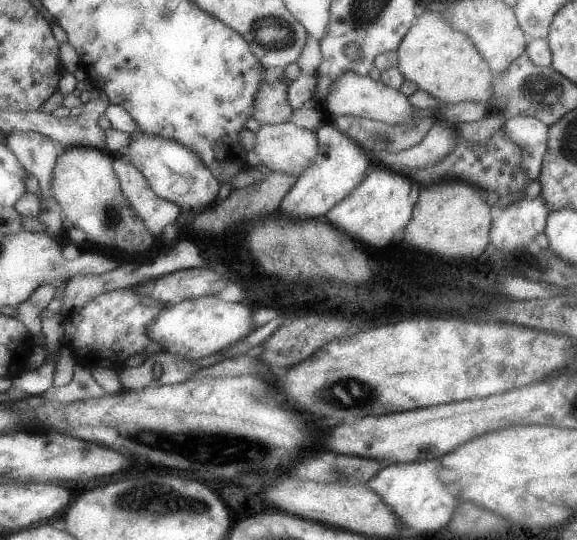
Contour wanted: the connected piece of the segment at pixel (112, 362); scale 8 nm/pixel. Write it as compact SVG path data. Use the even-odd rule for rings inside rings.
M132 288L104 292L92 298L84 308L62 318L64 336L62 345L66 346L77 364L92 367L106 367L120 370L129 355L142 354L144 357L159 353L160 344L152 342L147 326L156 318L163 307Z

